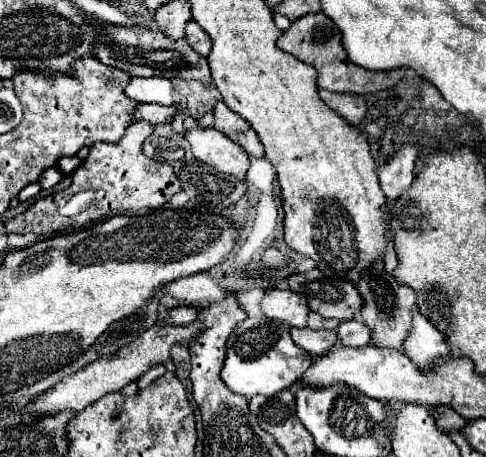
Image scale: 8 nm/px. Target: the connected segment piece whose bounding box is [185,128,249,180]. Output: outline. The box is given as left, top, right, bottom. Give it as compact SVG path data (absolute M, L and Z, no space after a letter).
M191 128L185 138L191 144L195 158L217 168L219 172L231 174L237 180L245 180L249 170L249 156L241 146L229 142L229 138L215 128Z

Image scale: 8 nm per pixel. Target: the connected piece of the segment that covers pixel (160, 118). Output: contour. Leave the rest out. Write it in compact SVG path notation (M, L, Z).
M137 104L135 108L135 120L133 122L139 122L141 118L147 120L149 124L165 124L165 122L171 122L173 118L173 106L161 106L161 104Z

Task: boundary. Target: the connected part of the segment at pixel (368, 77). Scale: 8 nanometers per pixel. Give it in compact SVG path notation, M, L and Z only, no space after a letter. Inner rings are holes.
M323 12L309 14L309 16L303 16L303 18L295 20L289 26L289 30L285 30L279 36L277 48L283 50L283 52L289 52L297 60L313 66L317 70L317 84L319 84L319 88L325 88L329 92L373 94L373 92L381 92L381 90L393 88L405 76L405 68L397 68L397 70L391 70L391 72L373 72L373 70L365 70L365 68L359 68L357 64L349 62L347 52L345 52L345 48L341 44L339 28Z

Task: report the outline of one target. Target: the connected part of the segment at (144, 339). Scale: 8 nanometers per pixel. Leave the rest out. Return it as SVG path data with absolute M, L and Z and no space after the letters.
M191 322L187 326L151 326L149 330L141 333L139 338L135 338L131 344L123 346L115 354L111 354L111 356L99 356L97 360L89 362L83 370L79 370L79 372L75 372L71 376L65 376L51 390L43 392L39 398L35 398L33 402L25 404L19 412L21 414L31 414L35 418L35 416L57 414L57 412L63 412L63 410L73 410L73 412L85 410L89 404L93 404L101 396L105 396L109 392L119 392L129 382L137 380L143 372L147 372L151 366L163 364L169 358L171 346L175 342L181 342L181 344L187 346L189 340L193 336L197 336L195 332L201 332L201 324L197 324L197 322Z

